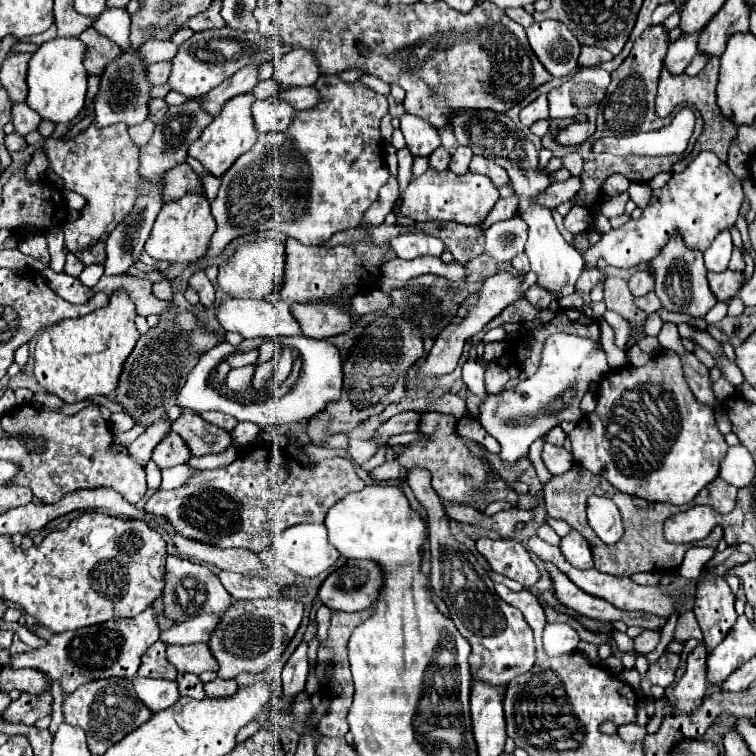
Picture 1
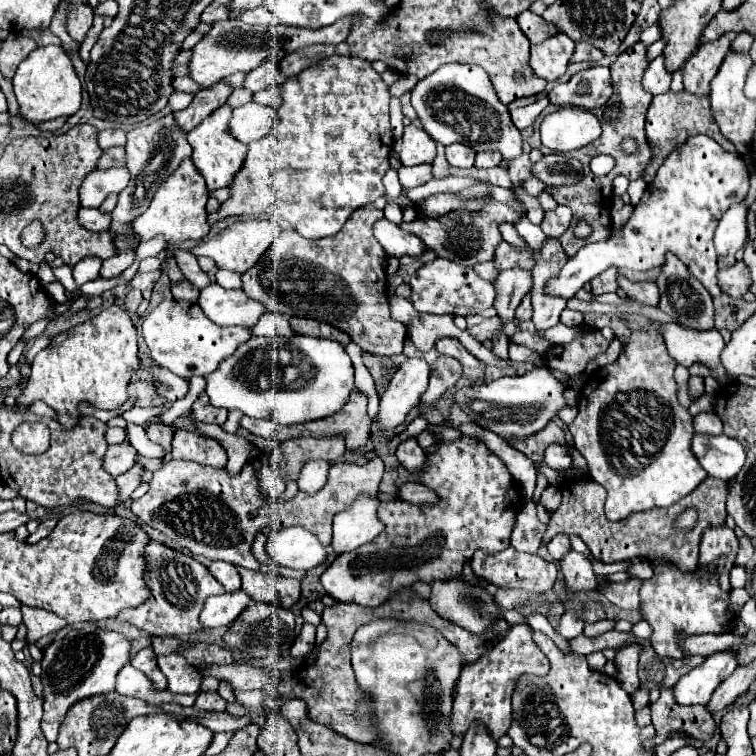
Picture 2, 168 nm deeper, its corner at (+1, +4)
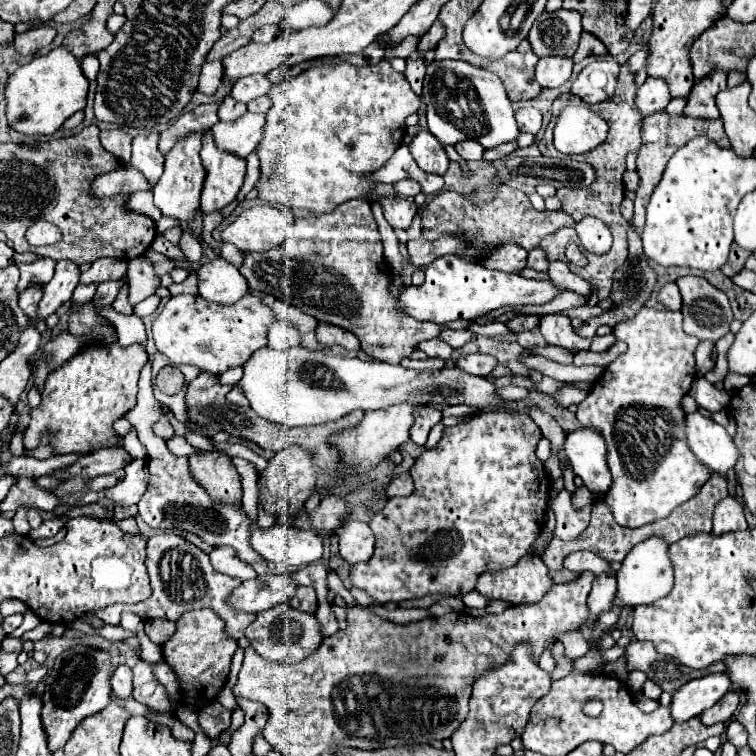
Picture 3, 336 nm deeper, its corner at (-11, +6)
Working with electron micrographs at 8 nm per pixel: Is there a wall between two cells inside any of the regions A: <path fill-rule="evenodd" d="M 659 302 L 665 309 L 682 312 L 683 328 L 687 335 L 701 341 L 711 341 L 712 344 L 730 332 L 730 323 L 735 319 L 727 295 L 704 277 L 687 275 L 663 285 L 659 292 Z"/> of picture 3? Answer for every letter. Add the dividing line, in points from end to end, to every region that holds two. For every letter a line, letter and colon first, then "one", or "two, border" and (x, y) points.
A: two, border (676, 282), (681, 297), (681, 310)

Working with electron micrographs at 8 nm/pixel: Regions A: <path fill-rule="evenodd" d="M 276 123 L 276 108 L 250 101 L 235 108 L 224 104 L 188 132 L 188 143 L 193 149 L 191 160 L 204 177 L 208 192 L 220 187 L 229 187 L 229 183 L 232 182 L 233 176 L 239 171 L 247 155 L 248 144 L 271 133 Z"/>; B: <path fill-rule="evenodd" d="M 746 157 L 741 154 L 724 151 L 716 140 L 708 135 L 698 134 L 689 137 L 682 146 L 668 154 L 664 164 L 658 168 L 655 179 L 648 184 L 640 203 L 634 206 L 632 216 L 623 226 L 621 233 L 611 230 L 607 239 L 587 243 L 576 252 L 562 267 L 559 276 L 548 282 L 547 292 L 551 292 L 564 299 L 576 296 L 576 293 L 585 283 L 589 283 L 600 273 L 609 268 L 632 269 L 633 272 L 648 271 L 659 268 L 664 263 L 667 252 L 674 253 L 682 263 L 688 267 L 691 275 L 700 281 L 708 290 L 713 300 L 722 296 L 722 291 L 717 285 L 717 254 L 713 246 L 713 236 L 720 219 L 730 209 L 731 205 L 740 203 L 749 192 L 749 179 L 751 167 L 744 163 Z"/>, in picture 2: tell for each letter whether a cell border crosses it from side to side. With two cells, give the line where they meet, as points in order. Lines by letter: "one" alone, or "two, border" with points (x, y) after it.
A: two, border (233, 108), (229, 130), (241, 142), (247, 145)
B: one

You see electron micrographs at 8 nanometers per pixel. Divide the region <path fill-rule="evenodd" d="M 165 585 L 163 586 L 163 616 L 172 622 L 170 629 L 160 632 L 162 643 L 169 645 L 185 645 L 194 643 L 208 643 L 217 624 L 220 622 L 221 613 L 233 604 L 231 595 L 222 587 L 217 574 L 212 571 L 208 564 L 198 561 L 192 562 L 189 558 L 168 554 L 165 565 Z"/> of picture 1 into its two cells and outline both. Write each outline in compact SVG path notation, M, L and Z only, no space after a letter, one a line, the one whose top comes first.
M168 554L164 580L163 616L172 624L182 623L201 614L223 613L233 604L231 595L225 587L222 587L217 574L208 564L202 564L198 561L192 562L189 558L184 558L181 555Z
M221 613L197 615L182 623L172 624L170 629L160 632L160 640L167 646L208 643L220 619Z

